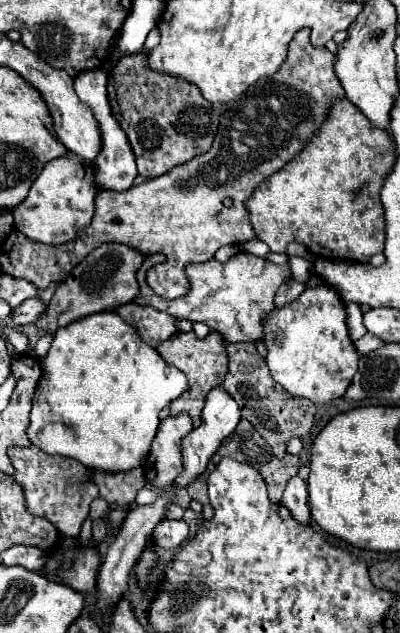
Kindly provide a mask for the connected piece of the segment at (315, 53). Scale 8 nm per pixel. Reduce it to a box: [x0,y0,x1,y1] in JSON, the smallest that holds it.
[72,30,344,298]

